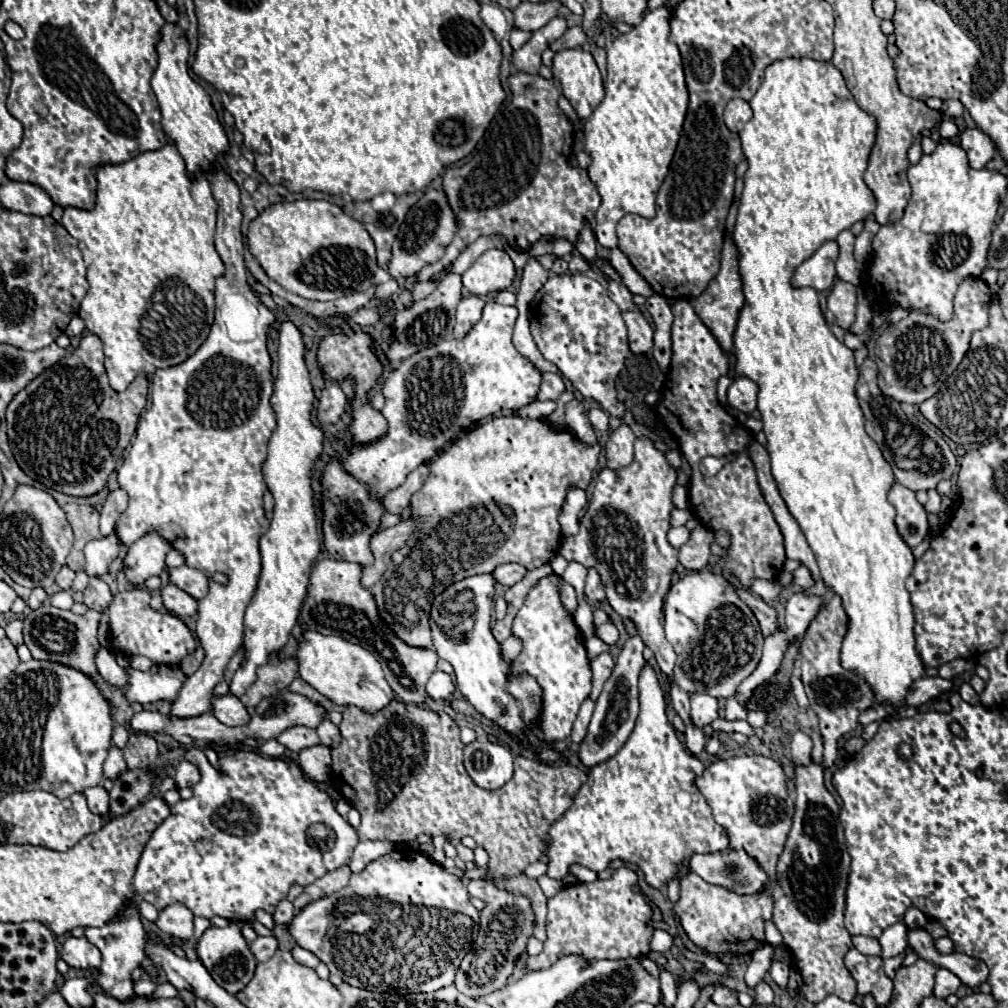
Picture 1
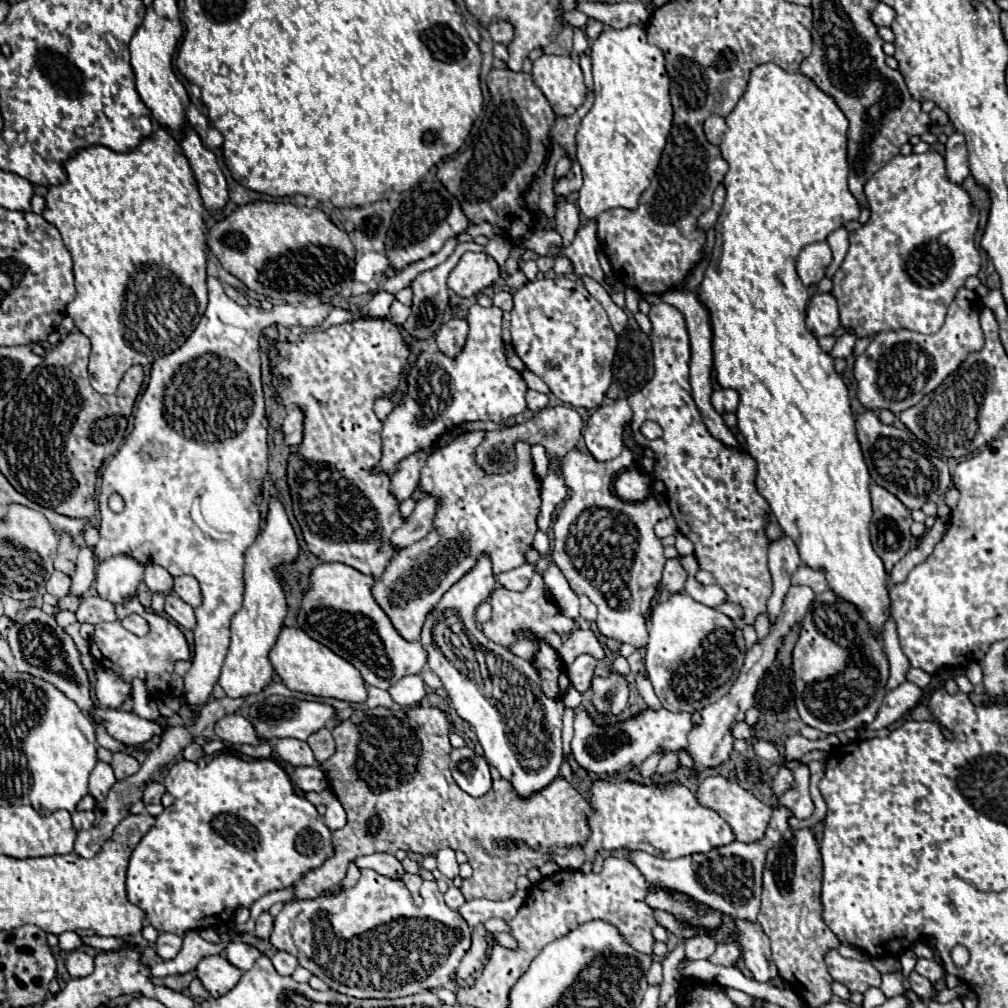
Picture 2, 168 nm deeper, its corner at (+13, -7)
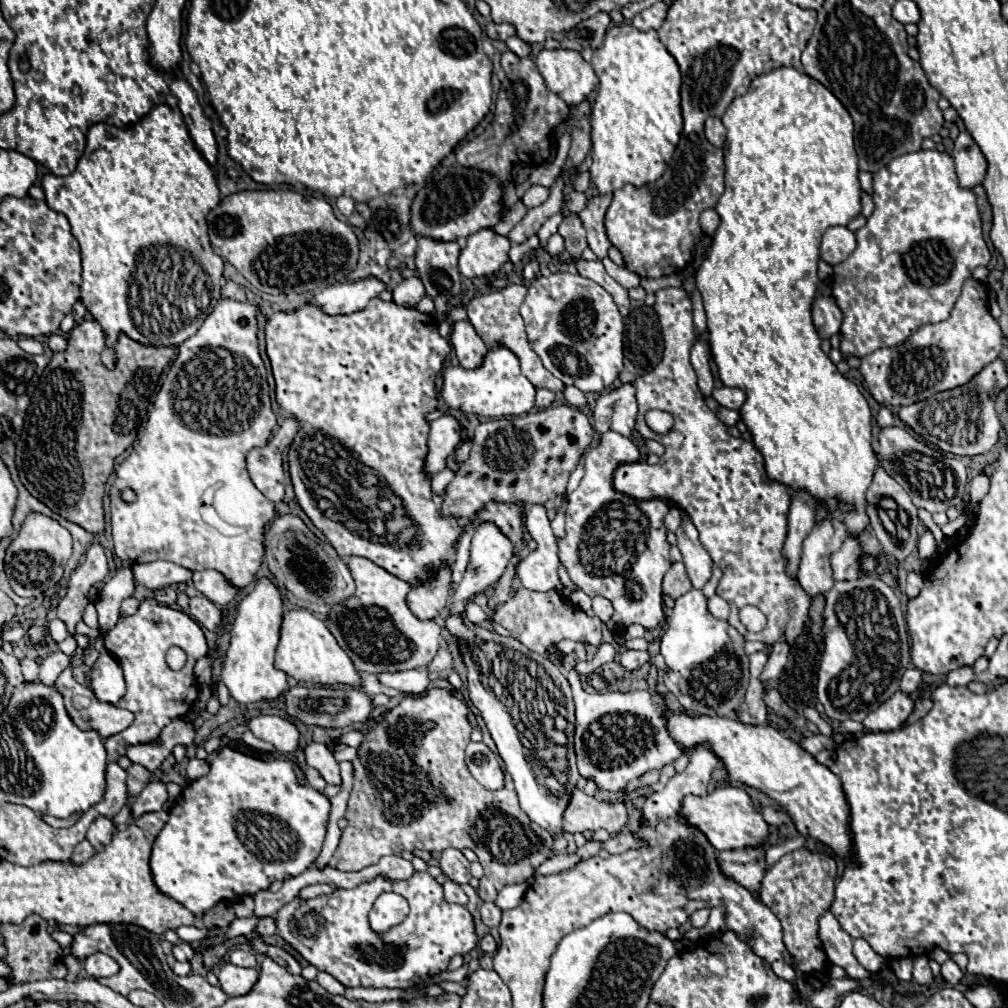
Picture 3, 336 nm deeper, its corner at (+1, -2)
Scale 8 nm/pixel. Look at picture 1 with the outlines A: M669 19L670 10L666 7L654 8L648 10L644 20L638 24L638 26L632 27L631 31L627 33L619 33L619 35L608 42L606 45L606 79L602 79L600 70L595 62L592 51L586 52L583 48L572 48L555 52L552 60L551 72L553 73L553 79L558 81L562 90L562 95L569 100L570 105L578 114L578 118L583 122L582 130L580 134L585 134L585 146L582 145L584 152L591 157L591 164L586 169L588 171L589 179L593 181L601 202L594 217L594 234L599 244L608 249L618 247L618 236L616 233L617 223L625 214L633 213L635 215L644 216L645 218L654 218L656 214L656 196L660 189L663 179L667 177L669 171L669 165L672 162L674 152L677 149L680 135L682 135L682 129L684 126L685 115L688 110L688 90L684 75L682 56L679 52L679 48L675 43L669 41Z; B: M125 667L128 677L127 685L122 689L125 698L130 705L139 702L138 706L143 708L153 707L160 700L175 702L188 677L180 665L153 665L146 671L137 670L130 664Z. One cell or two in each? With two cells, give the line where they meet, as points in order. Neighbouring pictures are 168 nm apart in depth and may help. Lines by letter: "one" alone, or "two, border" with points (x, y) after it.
A: two, border (605, 80), (603, 83), (604, 94), (602, 99), (583, 122)
B: one

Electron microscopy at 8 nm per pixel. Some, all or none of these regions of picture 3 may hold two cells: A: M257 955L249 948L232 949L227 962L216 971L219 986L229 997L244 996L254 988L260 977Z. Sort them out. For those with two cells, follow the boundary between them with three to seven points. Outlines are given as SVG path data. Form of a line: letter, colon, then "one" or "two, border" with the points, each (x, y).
A: two, border (227, 961), (235, 965), (255, 967)

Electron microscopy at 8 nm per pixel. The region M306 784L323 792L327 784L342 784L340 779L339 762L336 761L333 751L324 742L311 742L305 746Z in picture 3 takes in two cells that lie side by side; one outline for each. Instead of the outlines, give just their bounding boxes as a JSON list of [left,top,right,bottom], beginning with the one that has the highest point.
[[304,741,342,785],[304,767,327,792]]

